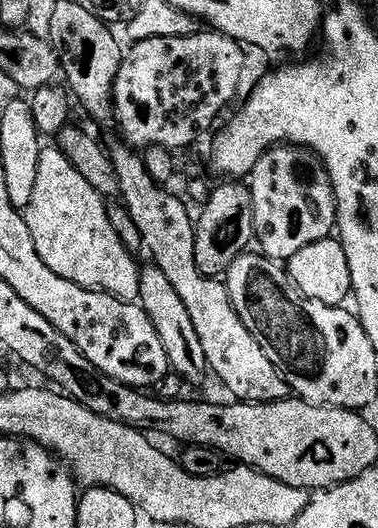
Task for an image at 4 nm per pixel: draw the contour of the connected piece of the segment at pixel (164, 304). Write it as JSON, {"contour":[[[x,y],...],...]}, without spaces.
{"contour":[[[147,264],[139,272],[139,296],[138,305],[149,316],[153,328],[157,328],[157,336],[161,336],[161,344],[165,344],[165,362],[170,369],[188,383],[195,382],[204,373],[208,373],[209,367],[205,360],[205,351],[201,349],[201,340],[197,336],[197,328],[193,328],[193,319],[189,317],[189,308],[177,296],[177,288],[169,284],[169,276],[161,272],[153,264]]]}

